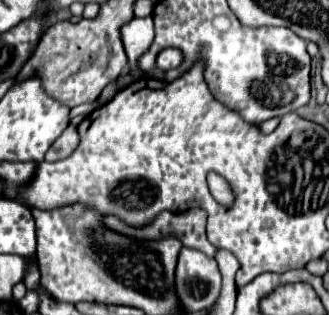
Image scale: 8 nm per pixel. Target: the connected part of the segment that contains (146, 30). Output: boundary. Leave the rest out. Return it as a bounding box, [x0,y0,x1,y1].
[120,17,154,65]

